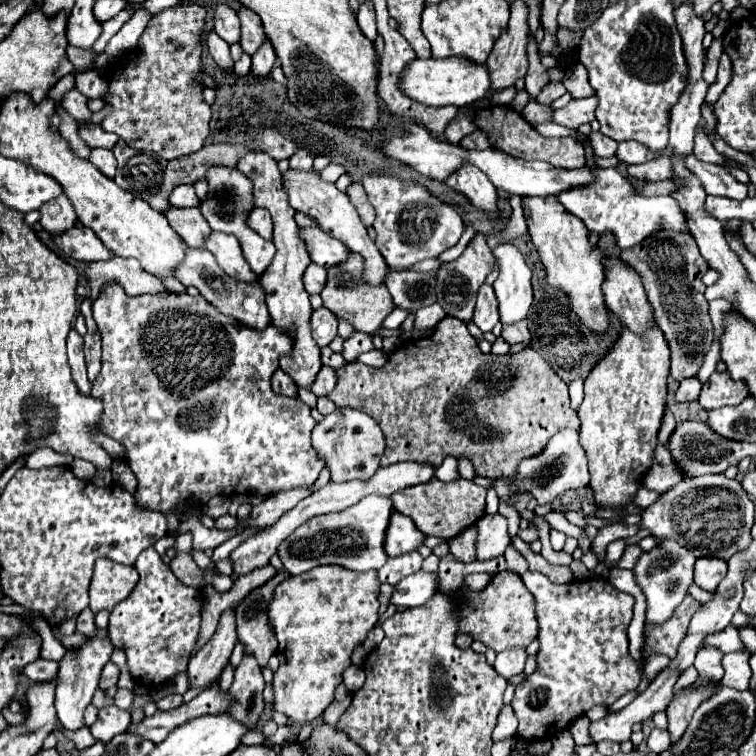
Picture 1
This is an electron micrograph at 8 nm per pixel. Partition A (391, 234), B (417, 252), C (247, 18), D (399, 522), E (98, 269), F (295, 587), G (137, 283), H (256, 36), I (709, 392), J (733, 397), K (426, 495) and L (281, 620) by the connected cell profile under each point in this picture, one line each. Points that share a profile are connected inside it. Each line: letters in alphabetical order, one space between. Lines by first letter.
A B
C H
D
E G
F L
I J
K

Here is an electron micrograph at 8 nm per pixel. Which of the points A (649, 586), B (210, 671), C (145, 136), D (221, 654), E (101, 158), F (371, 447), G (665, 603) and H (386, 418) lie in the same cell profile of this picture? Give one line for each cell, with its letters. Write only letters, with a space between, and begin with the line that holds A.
A G
B D
C
E
F
H

